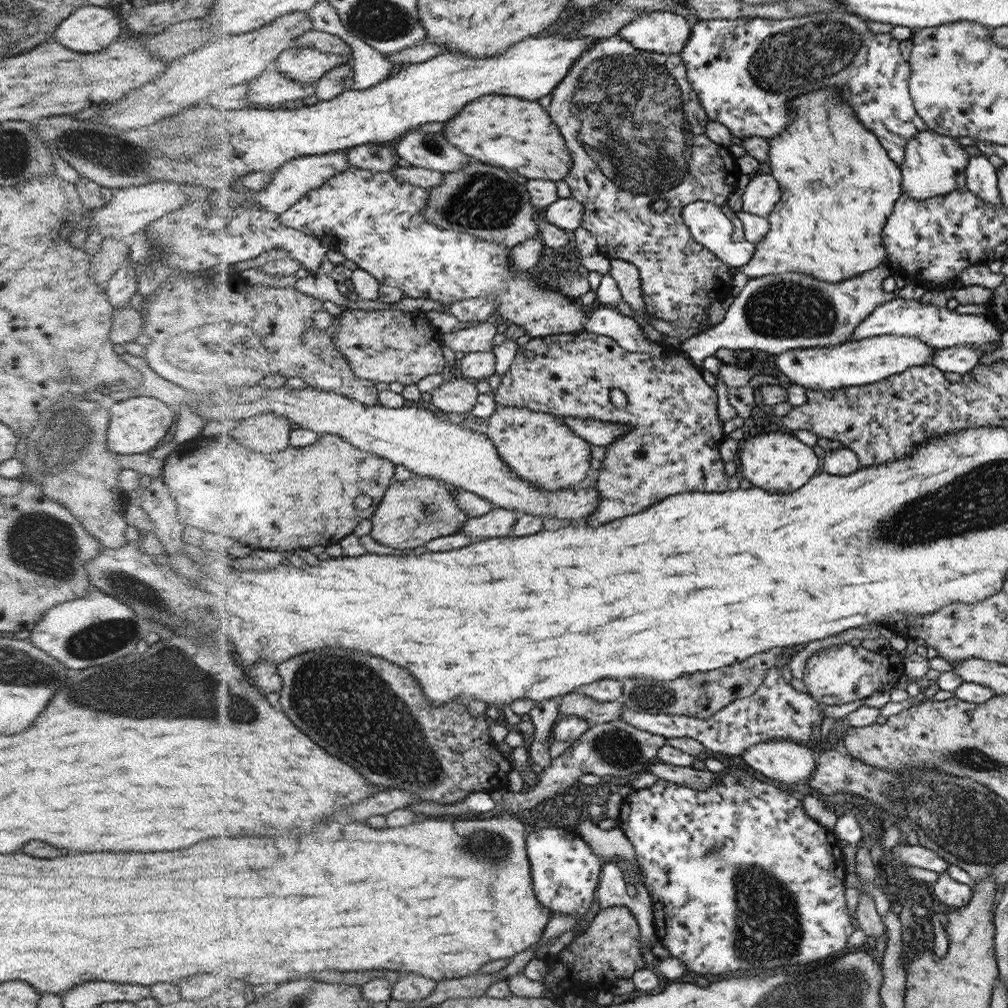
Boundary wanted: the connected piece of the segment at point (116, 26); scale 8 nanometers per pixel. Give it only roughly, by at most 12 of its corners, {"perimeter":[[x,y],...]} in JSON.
{"perimeter":[[81,6],[54,40],[74,52],[100,52],[124,27],[116,8]]}

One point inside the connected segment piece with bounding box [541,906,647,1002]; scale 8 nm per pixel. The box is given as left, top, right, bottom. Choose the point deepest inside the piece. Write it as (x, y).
(610, 949)

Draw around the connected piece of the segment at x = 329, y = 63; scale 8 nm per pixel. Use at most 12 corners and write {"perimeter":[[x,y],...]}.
{"perimeter":[[314,47],[285,50],[273,68],[303,83],[318,83],[353,61]]}

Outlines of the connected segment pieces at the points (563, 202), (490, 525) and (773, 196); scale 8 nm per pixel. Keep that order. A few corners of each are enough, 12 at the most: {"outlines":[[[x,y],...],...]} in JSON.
{"outlines":[[[559,198],[544,208],[550,224],[564,230],[581,228],[585,206]],[[512,510],[469,517],[461,532],[475,542],[512,534]],[[768,173],[754,174],[742,195],[744,212],[766,217],[781,200]]]}

